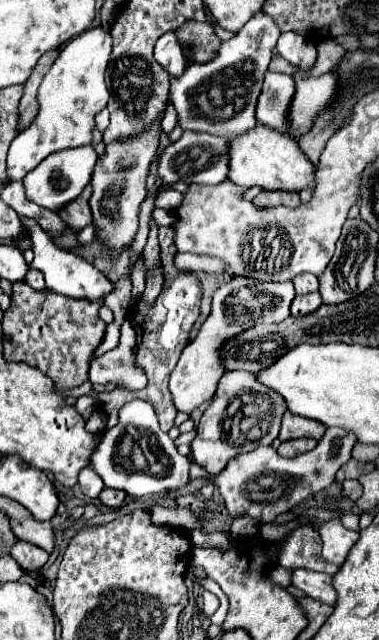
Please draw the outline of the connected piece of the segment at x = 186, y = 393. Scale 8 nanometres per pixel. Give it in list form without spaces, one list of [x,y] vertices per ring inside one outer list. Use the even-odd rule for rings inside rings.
[[[235,276],[227,284],[219,286],[219,290],[213,294],[213,310],[209,318],[203,322],[199,334],[195,340],[191,340],[185,348],[183,354],[171,372],[169,380],[169,390],[173,396],[173,404],[179,412],[191,412],[197,408],[201,402],[207,402],[225,372],[219,360],[219,348],[223,346],[225,340],[233,338],[235,334],[243,332],[245,328],[255,326],[257,322],[281,322],[289,316],[289,304],[295,298],[295,290],[291,282],[257,282],[251,278]]]

